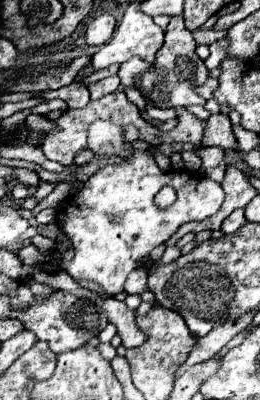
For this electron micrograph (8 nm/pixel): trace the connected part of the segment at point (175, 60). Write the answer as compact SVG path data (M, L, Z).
M170 16L166 36L164 36L164 46L156 54L156 62L146 64L140 58L132 58L126 64L122 64L118 70L122 86L138 88L142 92L146 104L158 106L158 108L194 106L194 104L204 106L206 100L202 96L198 96L192 90L192 86L202 84L208 78L208 70L194 50L196 50L196 42L192 38L192 32L184 26L184 18L182 16Z

